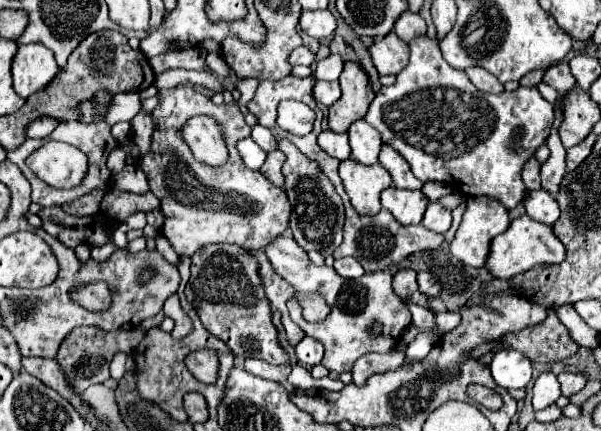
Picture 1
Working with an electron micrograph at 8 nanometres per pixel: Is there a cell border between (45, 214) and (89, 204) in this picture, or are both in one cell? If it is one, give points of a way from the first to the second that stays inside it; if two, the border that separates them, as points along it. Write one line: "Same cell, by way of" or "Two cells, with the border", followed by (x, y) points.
Two cells, with the border (62, 206), (65, 209), (65, 212), (71, 213), (73, 216), (76, 217), (92, 216), (96, 213), (99, 213), (100, 211)

